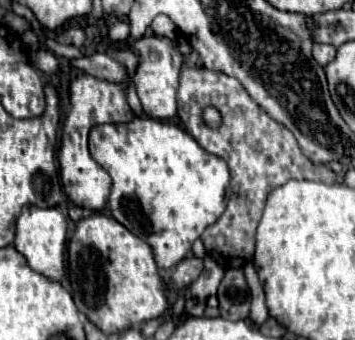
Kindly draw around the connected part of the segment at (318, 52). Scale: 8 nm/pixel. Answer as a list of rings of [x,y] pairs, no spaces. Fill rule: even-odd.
[[[316,43],[312,55],[314,55],[314,59],[324,67],[324,65],[328,65],[328,63],[336,57],[336,47],[334,47],[334,45],[322,45],[322,43]]]

